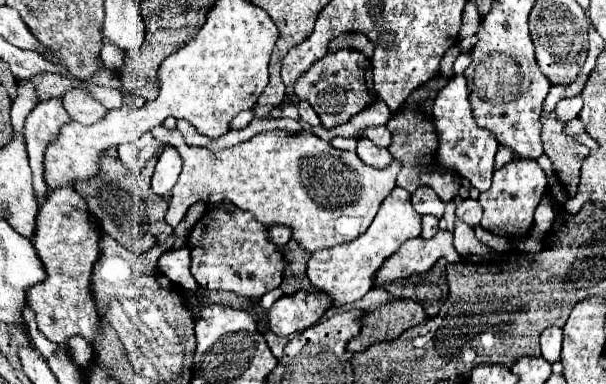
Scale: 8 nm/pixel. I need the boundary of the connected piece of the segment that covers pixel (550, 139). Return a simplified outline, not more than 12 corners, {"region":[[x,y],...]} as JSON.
{"region":[[541,116],[541,142],[567,196],[575,196],[589,148]]}

